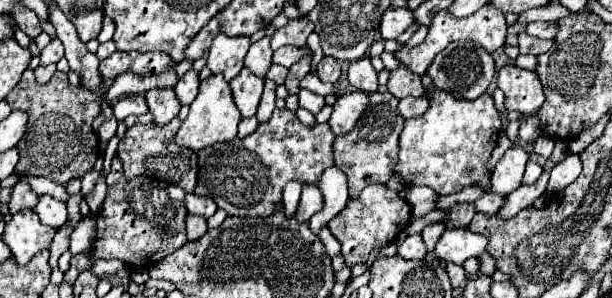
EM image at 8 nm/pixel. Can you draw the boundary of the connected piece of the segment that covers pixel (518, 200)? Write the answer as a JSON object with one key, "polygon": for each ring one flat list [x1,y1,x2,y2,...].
{"polygon":[[544,171,540,175,540,179,534,185,522,185,516,191,512,191,506,199,504,205,500,207,500,211,496,213,500,219,510,219,514,217,518,211,532,207,534,201,546,191,546,183,548,183,548,171]]}

